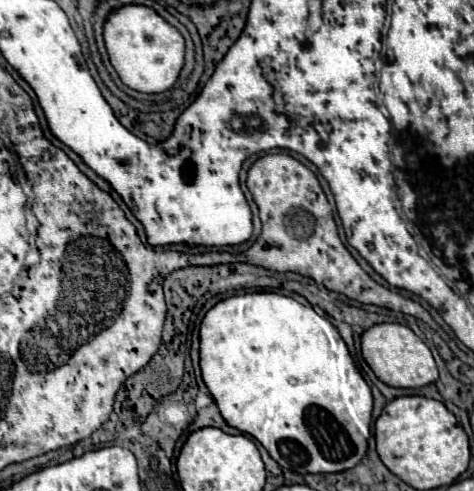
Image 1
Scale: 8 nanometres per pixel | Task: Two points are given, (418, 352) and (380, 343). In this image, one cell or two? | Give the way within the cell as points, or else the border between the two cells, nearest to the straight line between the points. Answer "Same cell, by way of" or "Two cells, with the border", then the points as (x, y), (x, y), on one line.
Same cell, by way of (414, 356)

